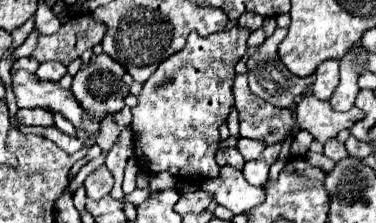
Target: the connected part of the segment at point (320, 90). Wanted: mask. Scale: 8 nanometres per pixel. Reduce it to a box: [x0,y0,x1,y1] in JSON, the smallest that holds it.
[313,60,339,100]

